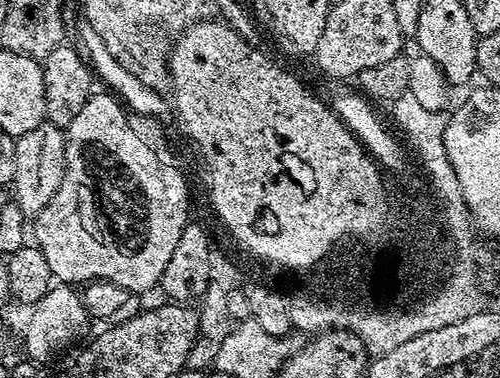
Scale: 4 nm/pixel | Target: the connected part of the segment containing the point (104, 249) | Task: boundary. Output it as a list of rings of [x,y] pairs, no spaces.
[[[107,94],[109,96],[90,95],[89,101],[83,106],[83,110],[79,110],[79,114],[75,114],[75,122],[71,122],[71,126],[65,132],[65,149],[67,150],[67,162],[65,163],[65,173],[63,174],[63,182],[59,186],[59,190],[55,194],[55,198],[51,198],[51,202],[47,202],[47,206],[35,217],[34,226],[31,228],[31,236],[35,239],[35,247],[41,251],[43,258],[47,258],[47,266],[49,267],[49,275],[54,281],[64,282],[70,286],[81,286],[86,282],[105,280],[107,283],[113,283],[117,287],[126,288],[127,291],[136,294],[144,294],[148,288],[156,289],[161,283],[161,275],[163,270],[167,270],[167,262],[171,259],[171,254],[175,254],[175,245],[179,242],[179,234],[183,234],[185,225],[190,223],[189,216],[189,184],[181,183],[181,176],[172,170],[172,163],[169,162],[165,166],[158,163],[154,159],[155,153],[149,152],[146,143],[138,139],[138,135],[131,130],[128,125],[128,115],[123,107],[122,101],[116,95]]]

